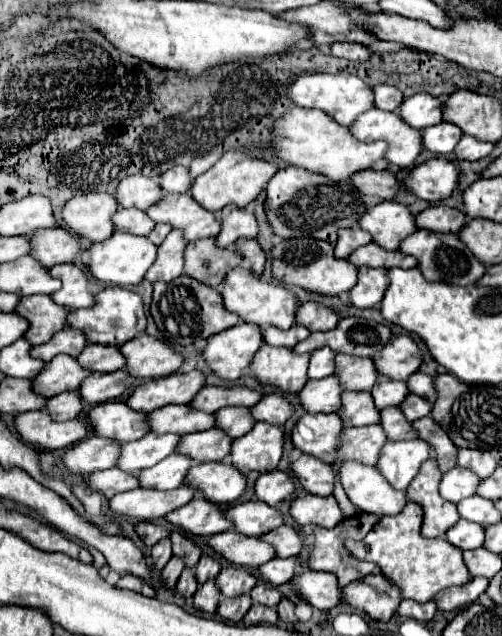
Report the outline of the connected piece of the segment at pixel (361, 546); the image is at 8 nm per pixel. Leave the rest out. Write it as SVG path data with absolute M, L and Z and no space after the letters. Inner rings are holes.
M407 503L401 513L381 517L375 523L375 529L371 529L371 533L367 533L361 541L345 541L345 549L355 559L373 561L379 565L381 575L401 591L401 597L417 603L431 601L431 597L441 589L447 589L451 585L465 585L471 581L471 575L463 563L463 551L447 543L443 537L423 539L419 533L421 521L423 509L417 503Z

